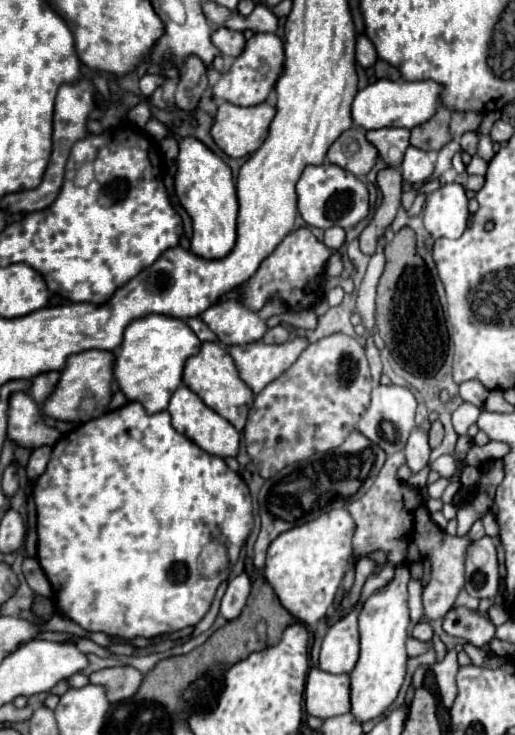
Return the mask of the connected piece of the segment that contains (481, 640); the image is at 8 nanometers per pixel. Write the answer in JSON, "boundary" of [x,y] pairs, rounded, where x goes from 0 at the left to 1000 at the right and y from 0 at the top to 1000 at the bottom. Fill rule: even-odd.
{"boundary":[[[907,826],[876,829],[860,839],[860,856],[872,864],[895,867],[907,875],[918,875],[922,880],[950,878],[961,869],[961,850],[946,839]]]}

